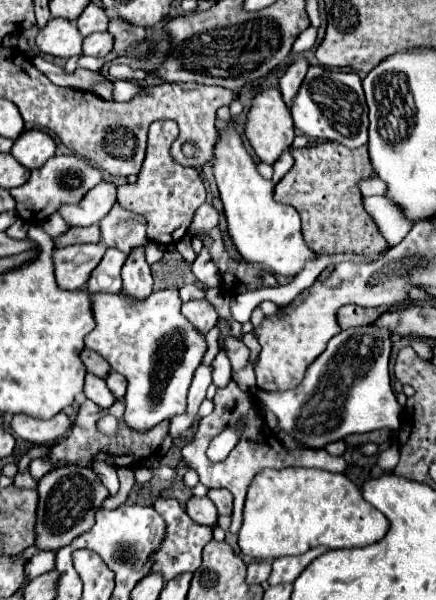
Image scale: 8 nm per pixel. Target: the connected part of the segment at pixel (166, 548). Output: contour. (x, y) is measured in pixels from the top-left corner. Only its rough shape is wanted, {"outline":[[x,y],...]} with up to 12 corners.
{"outline":[[137,496],[161,514],[167,528],[151,554],[149,574],[163,580],[195,572],[213,538],[187,516],[177,498]]}

